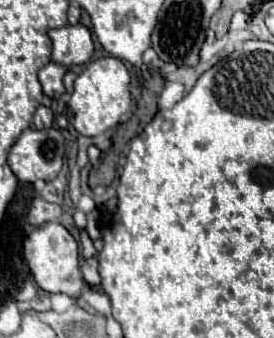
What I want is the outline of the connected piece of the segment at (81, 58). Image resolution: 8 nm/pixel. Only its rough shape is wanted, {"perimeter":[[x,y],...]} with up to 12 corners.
{"perimeter":[[86,25],[50,29],[52,61],[84,65],[94,41]]}

